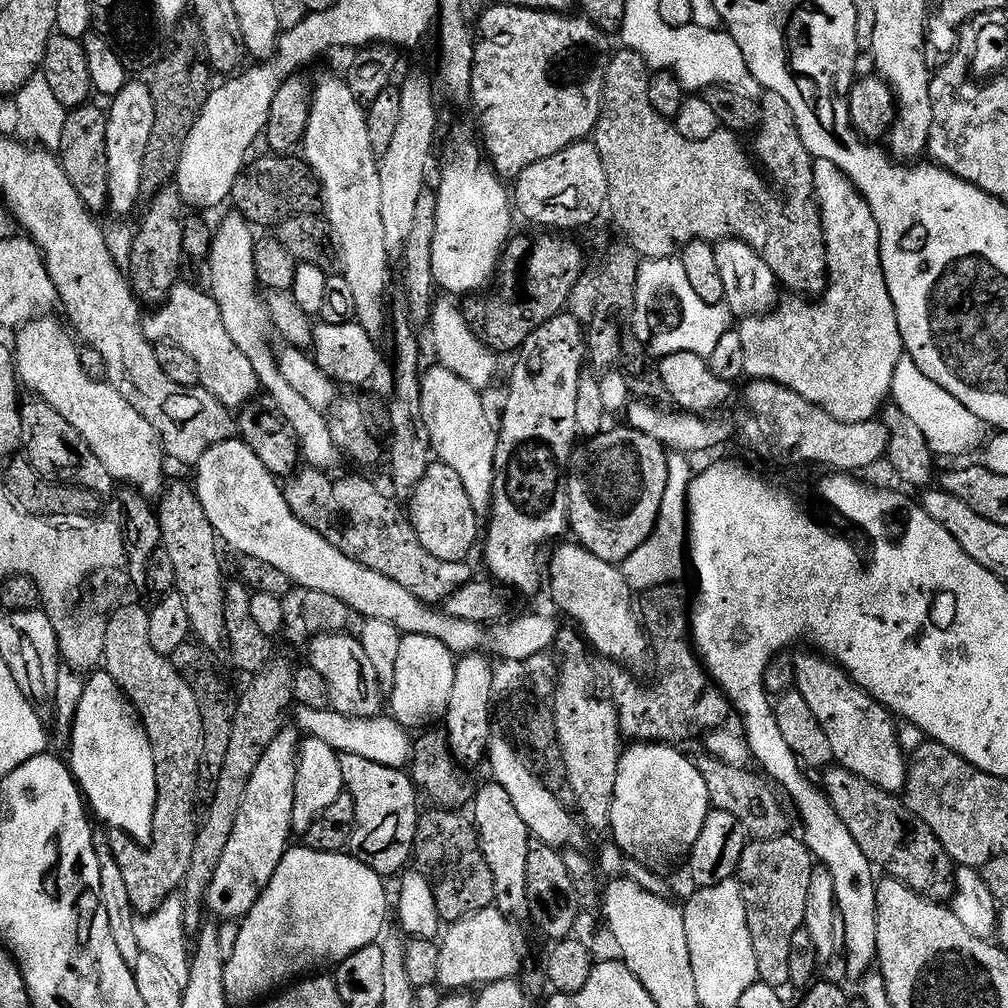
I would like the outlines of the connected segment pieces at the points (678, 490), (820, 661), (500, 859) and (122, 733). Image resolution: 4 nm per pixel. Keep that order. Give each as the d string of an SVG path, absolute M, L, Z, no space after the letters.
M672 454L668 457L668 477L666 492L662 494L662 504L658 514L658 522L650 534L650 538L630 558L626 558L622 571L626 582L637 593L649 592L663 584L676 584L679 576L686 572L686 537L688 530L688 487L694 479L692 464L687 455Z
M807 651L795 657L795 691L806 698L814 718L818 718L818 726L826 730L833 761L882 790L903 793L910 760L900 745L898 724L892 713L856 685L836 661L815 651Z
M494 782L487 783L475 789L470 801L470 816L476 825L476 833L480 835L480 849L486 858L486 866L490 866L490 874L494 874L494 906L503 916L527 917L526 857L530 855L534 840L526 822L522 822L522 817L518 815L514 802L510 802L510 794L506 794L506 790Z
M105 670L87 677L71 732L72 776L90 809L109 829L120 828L142 845L152 842L156 809L154 750L135 706Z

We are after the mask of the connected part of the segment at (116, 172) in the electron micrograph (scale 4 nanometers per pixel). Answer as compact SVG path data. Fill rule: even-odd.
M147 83L129 84L117 96L111 97L112 108L107 109L106 154L110 166L110 190L108 208L120 216L128 216L142 200L142 158L146 158L146 146L150 142L150 130L154 130L154 98Z

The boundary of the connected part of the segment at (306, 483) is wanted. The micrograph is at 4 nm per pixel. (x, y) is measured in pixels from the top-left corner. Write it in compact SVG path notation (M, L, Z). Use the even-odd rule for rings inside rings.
M304 466L283 485L284 497L292 513L322 534L330 546L342 550L342 554L354 558L354 562L378 570L378 574L386 574L390 582L406 586L406 590L423 604L443 605L450 594L473 580L471 563L463 560L442 562L442 558L434 558L434 554L420 545L407 511L387 491L379 492L360 476L336 475L340 474Z

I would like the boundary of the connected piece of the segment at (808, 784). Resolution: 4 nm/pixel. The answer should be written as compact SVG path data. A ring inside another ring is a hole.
M768 706L764 716L768 719L768 724L748 724L742 729L742 735L748 742L753 761L764 767L763 775L781 793L784 791L792 799L792 804L796 807L797 814L800 815L800 824L804 827L804 833L802 833L804 845L811 850L813 861L824 867L830 874L830 878L834 878L836 910L842 916L845 927L842 952L848 957L844 960L844 968L848 971L850 979L860 982L873 971L877 963L877 869L866 858L866 854L862 854L858 842L854 842L854 837L850 835L850 830L846 830L846 824L842 822L842 818L838 818L838 812L834 810L834 806L830 806L828 795L818 787L817 781L815 784L810 777L804 776L808 774L802 767L800 759L794 754L794 750L790 750L790 746L786 746L782 738L782 730L778 730L775 707Z

